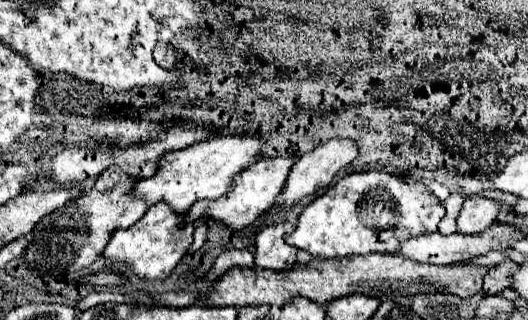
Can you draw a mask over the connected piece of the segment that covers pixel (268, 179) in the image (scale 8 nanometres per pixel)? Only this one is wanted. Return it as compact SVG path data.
M261 157L257 163L253 163L253 167L249 167L249 169L235 175L233 187L227 195L221 195L221 199L215 199L215 201L195 203L189 209L189 213L185 217L185 223L191 223L199 217L203 217L203 219L213 217L213 219L219 219L219 221L223 221L225 225L229 225L233 229L245 229L259 215L263 215L265 211L269 211L275 205L275 199L283 191L287 175L289 175L293 163L295 163L293 157Z

